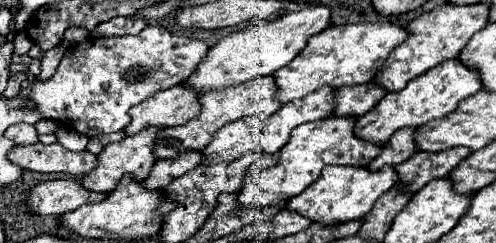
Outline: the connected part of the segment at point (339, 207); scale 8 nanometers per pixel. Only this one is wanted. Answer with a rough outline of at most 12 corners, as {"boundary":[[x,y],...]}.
{"boundary":[[326,166],[288,200],[312,222],[364,218],[394,168]]}

